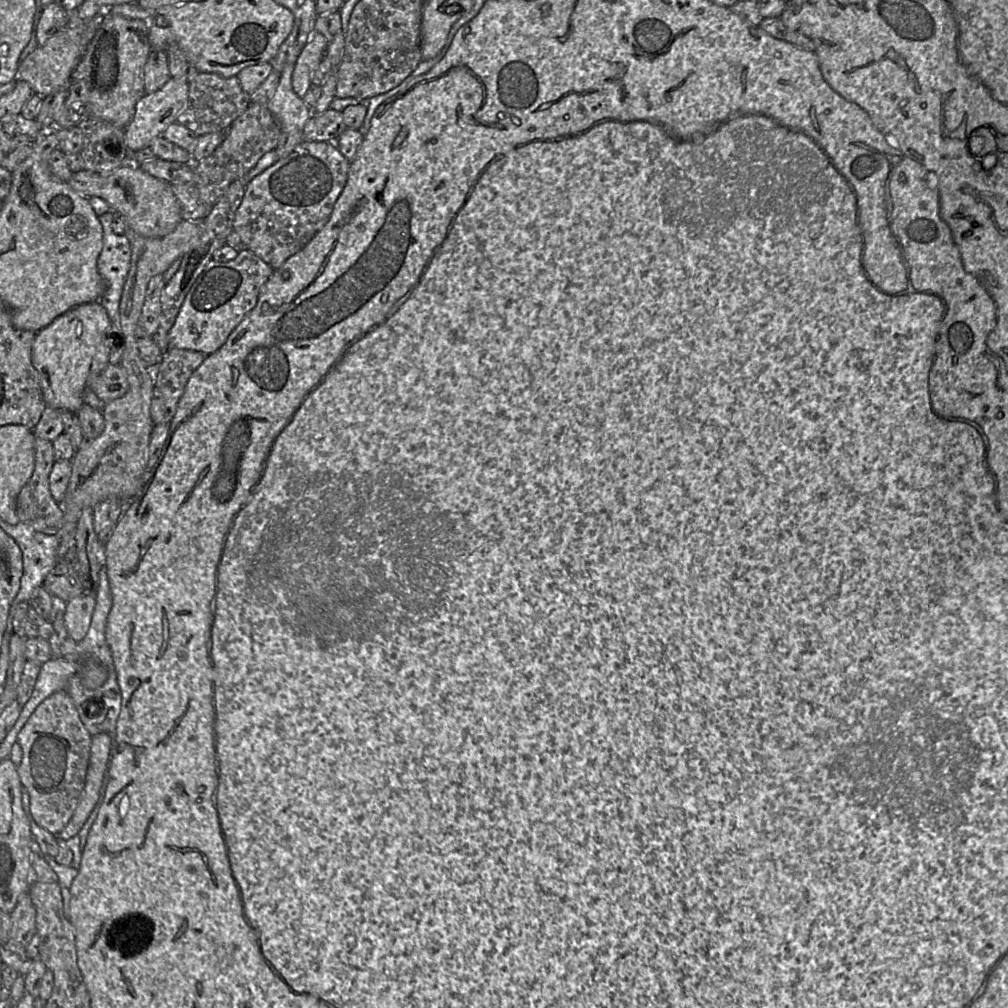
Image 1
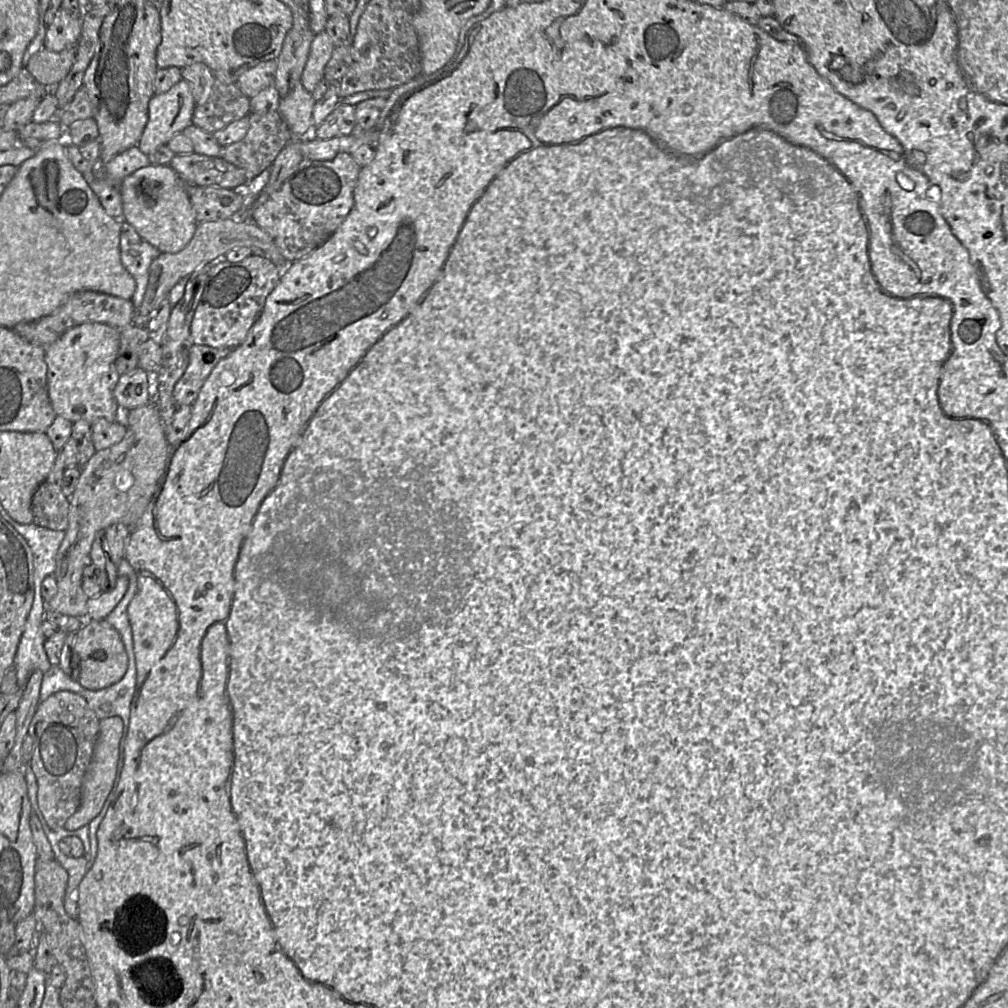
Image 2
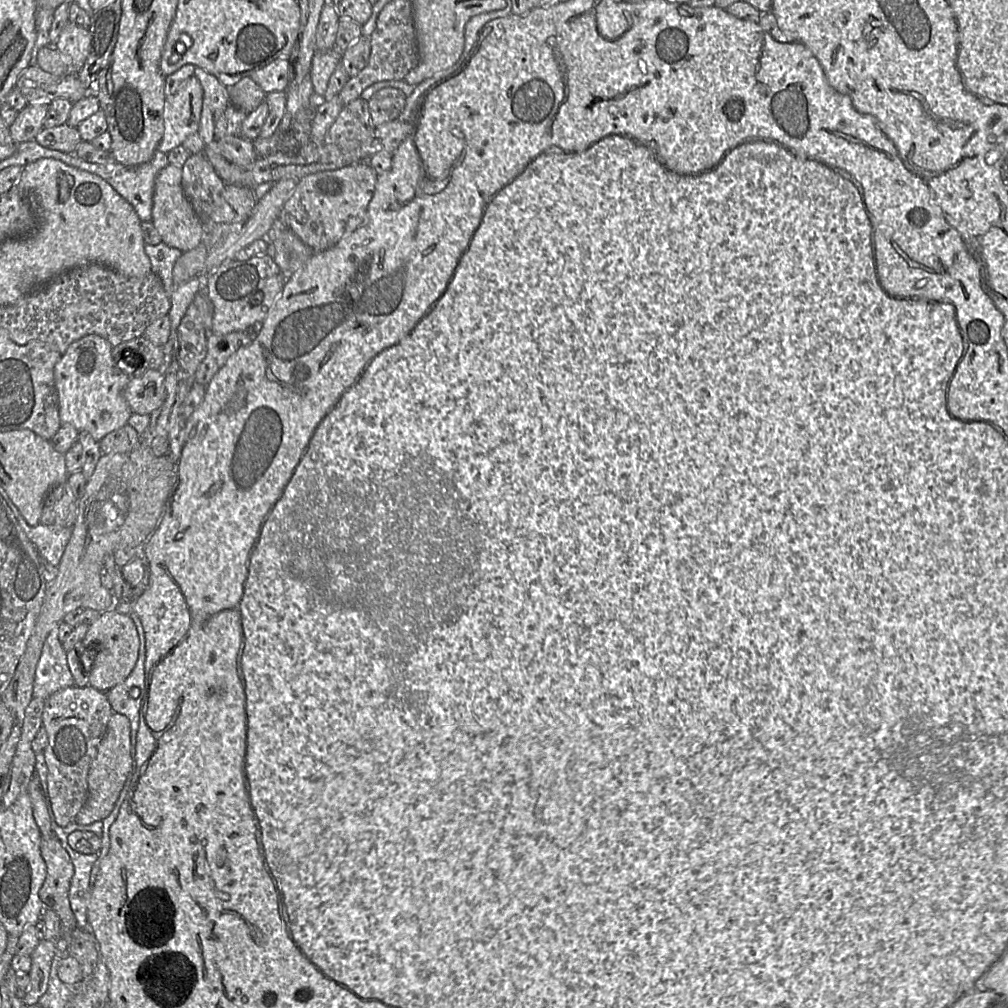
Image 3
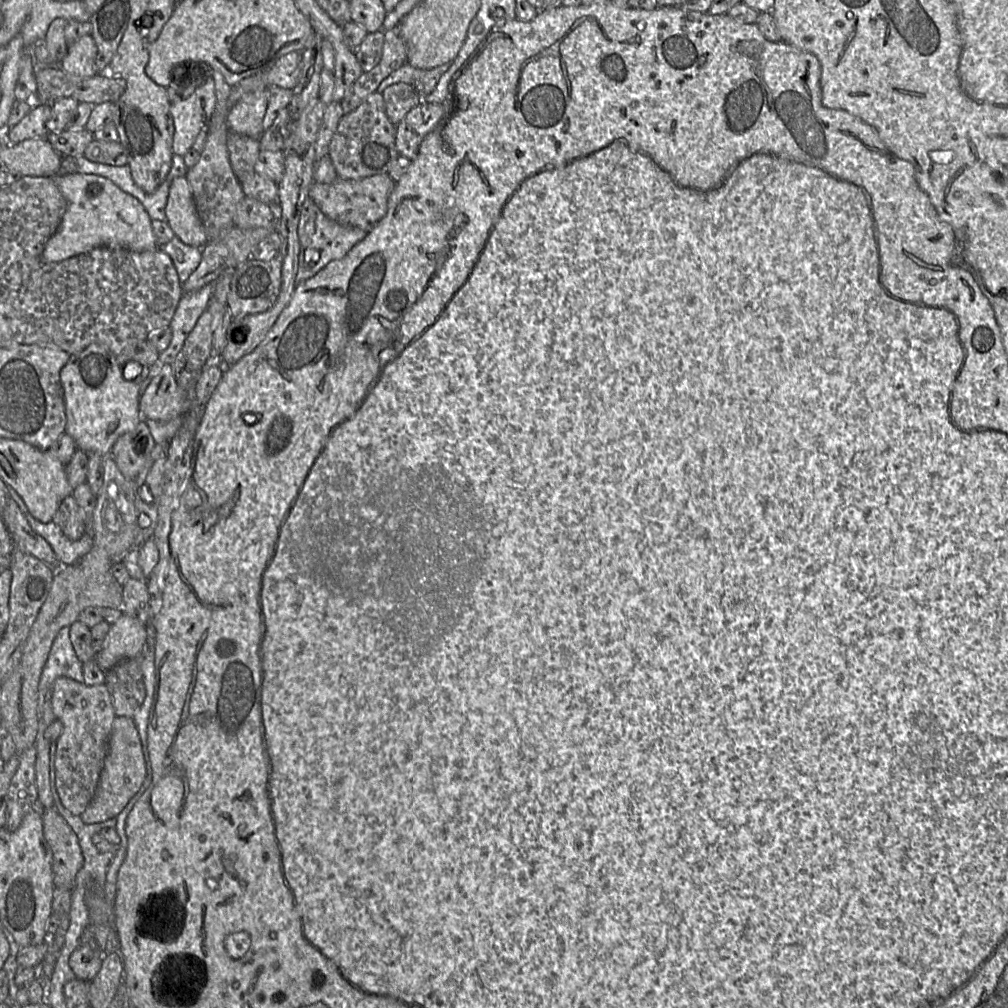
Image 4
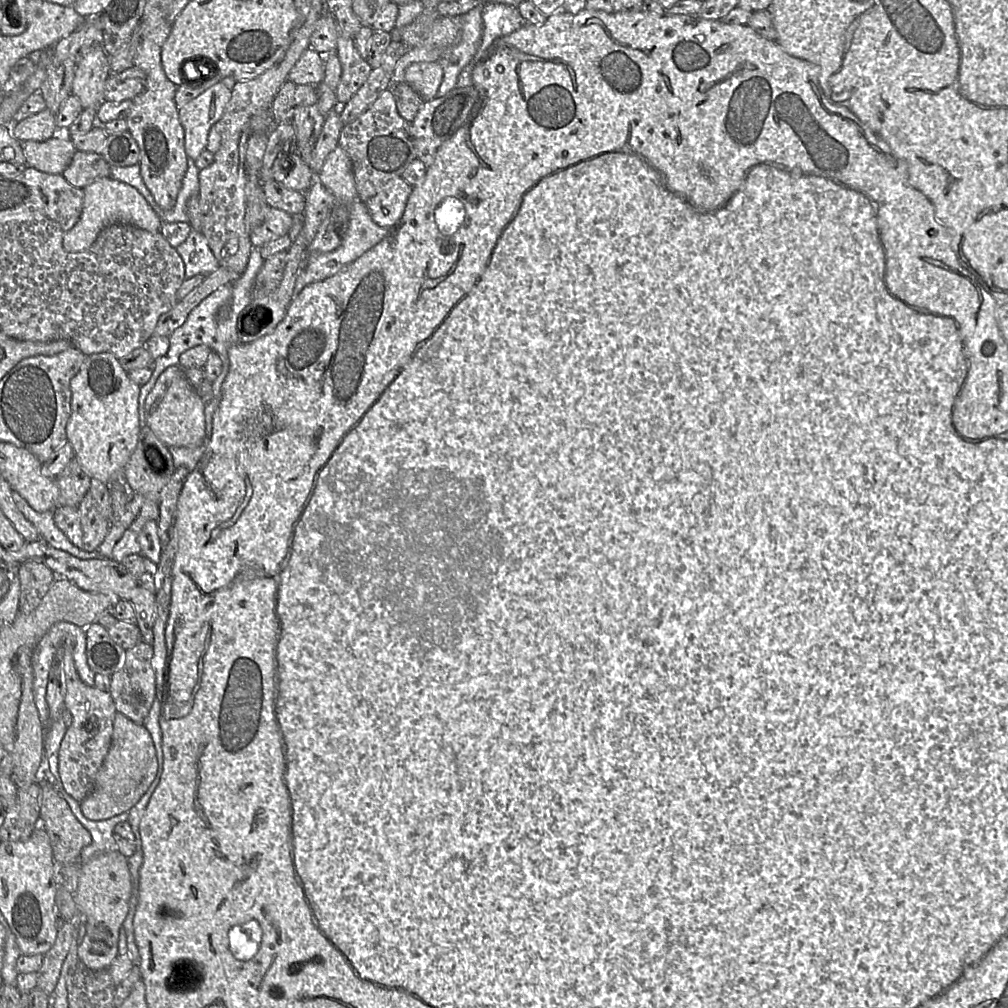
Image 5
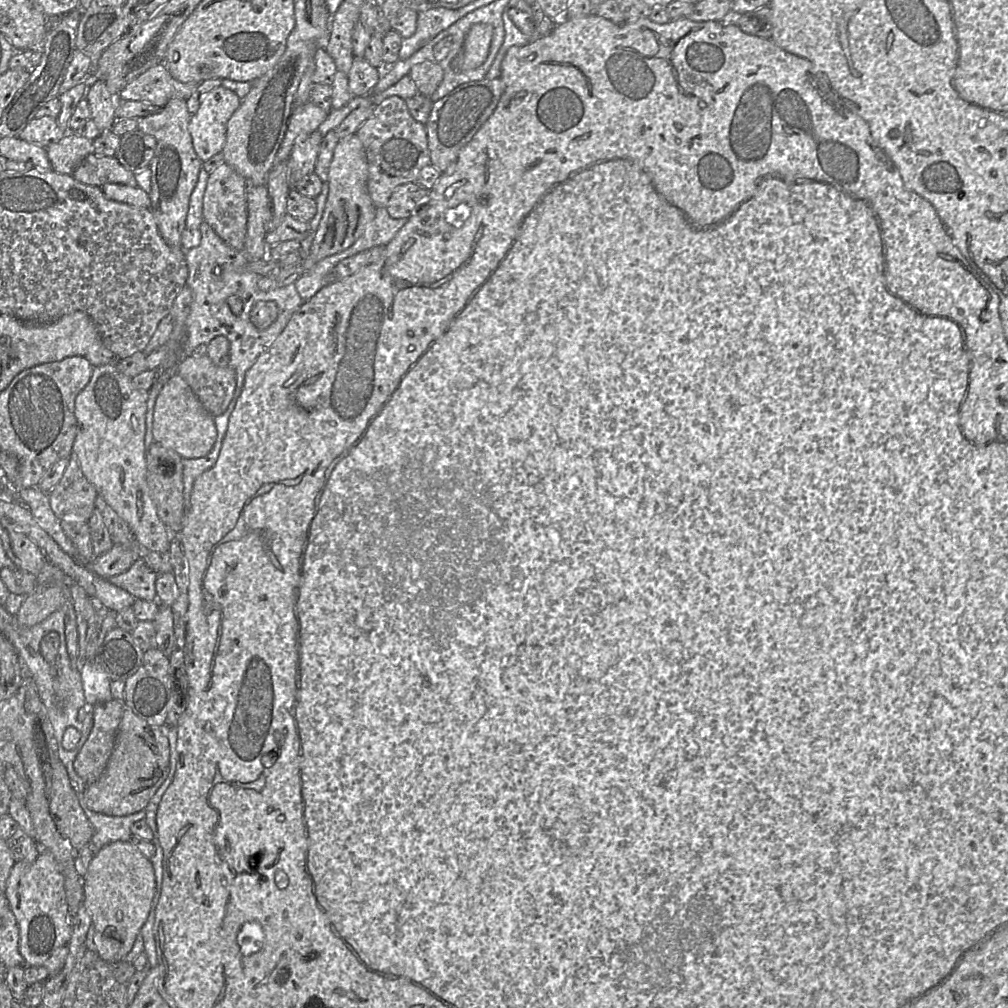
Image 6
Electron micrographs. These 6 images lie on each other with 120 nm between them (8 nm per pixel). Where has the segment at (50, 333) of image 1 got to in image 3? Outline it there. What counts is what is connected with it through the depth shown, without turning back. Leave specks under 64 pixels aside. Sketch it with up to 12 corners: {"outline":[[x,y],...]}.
{"outline":[[88,334],[54,366],[61,424],[96,442],[127,425],[131,378]]}

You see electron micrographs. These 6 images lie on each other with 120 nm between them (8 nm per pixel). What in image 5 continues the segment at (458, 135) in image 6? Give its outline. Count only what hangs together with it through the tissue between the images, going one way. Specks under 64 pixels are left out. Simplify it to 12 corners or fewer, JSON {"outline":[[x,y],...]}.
{"outline":[[473,85],[423,102],[409,126],[426,167],[480,107]]}

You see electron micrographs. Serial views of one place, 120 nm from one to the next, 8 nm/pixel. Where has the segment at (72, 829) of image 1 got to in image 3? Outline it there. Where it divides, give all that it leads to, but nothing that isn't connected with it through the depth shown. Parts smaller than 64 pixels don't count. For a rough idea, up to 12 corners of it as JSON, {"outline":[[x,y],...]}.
{"outline":[[113,713],[74,822],[113,811],[136,769],[128,718]]}

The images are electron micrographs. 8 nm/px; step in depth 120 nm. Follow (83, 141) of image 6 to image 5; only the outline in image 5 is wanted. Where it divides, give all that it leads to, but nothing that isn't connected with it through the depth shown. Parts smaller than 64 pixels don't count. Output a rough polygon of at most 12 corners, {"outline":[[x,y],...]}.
{"outline":[[66,133],[21,144],[27,167],[62,174],[77,151]]}

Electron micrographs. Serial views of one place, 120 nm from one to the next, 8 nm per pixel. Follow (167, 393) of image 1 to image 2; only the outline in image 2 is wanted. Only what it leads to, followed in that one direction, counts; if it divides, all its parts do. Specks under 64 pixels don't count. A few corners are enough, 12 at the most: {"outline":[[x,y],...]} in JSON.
{"outline":[[189,349],[189,364],[173,389],[178,407],[197,399],[231,349]]}

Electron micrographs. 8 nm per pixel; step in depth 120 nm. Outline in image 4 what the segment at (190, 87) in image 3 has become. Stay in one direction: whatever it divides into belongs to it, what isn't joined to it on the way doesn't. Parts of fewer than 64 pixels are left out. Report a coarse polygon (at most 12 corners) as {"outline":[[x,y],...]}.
{"outline":[[205,70],[190,97],[171,103],[172,151],[184,156],[216,107]]}

